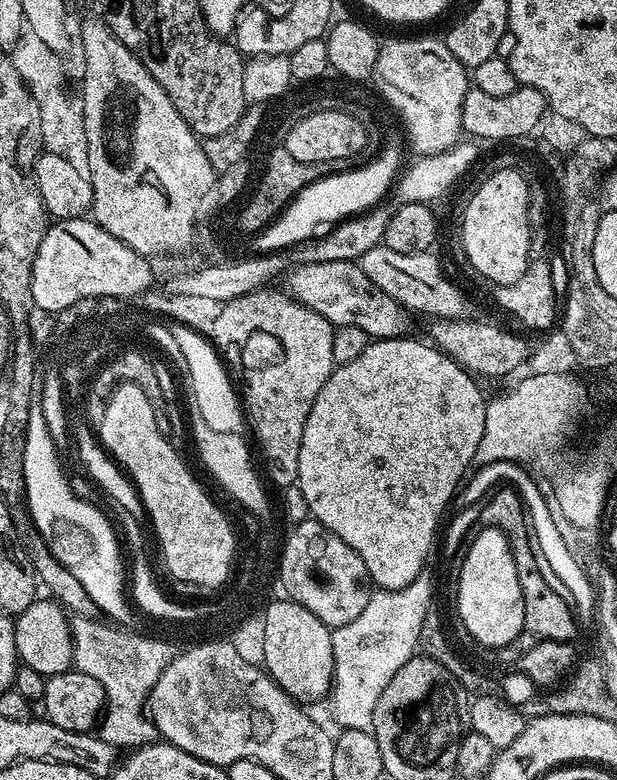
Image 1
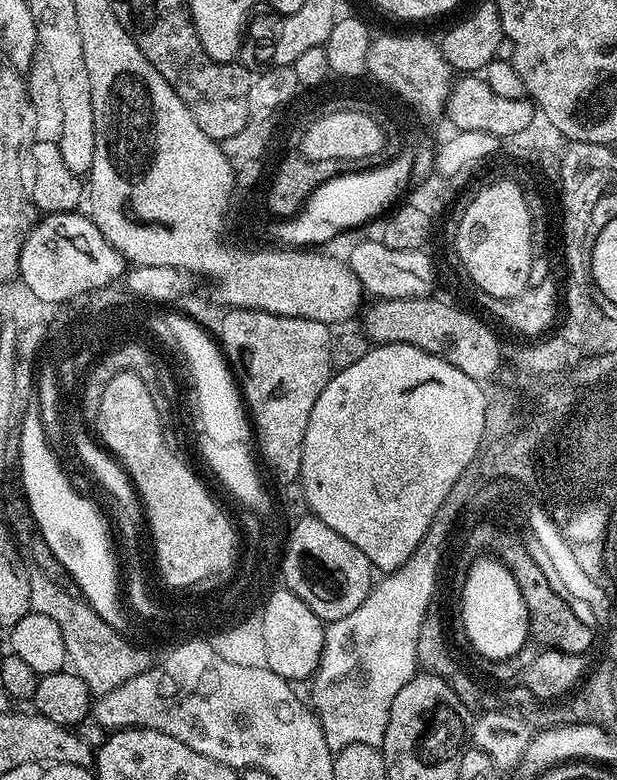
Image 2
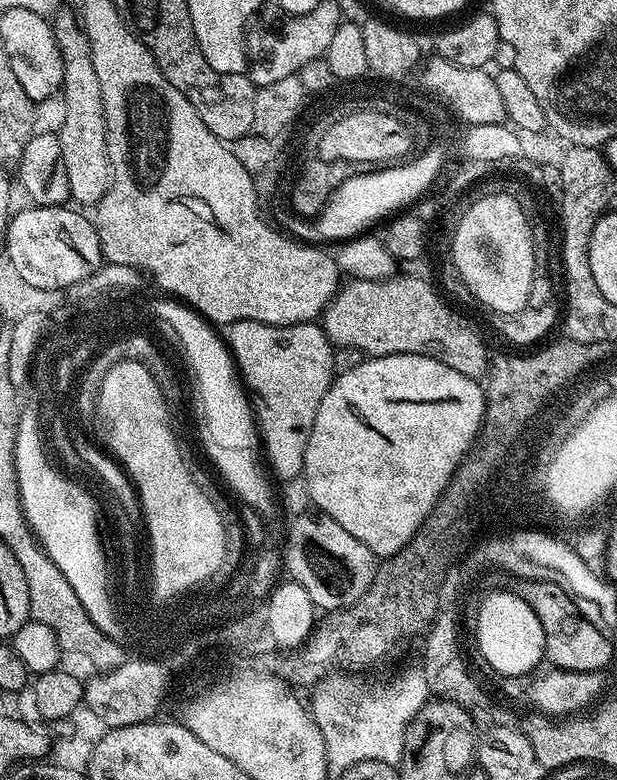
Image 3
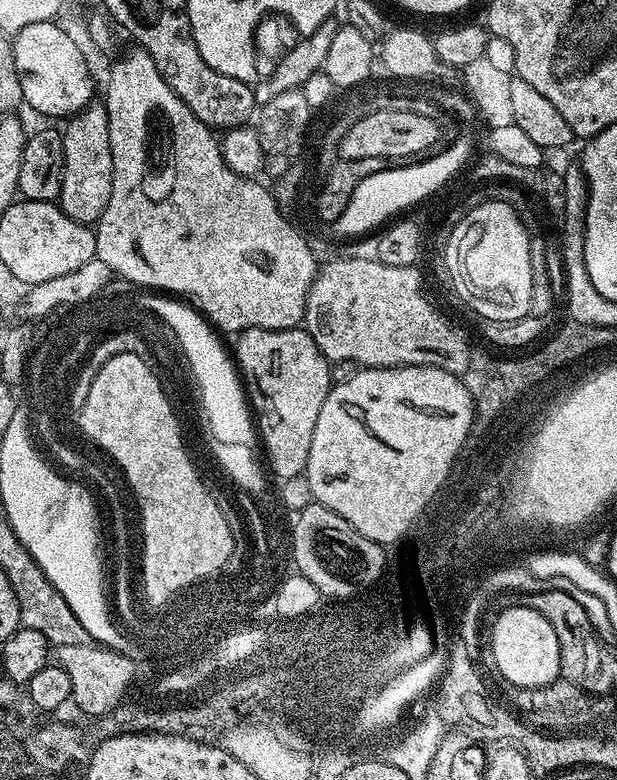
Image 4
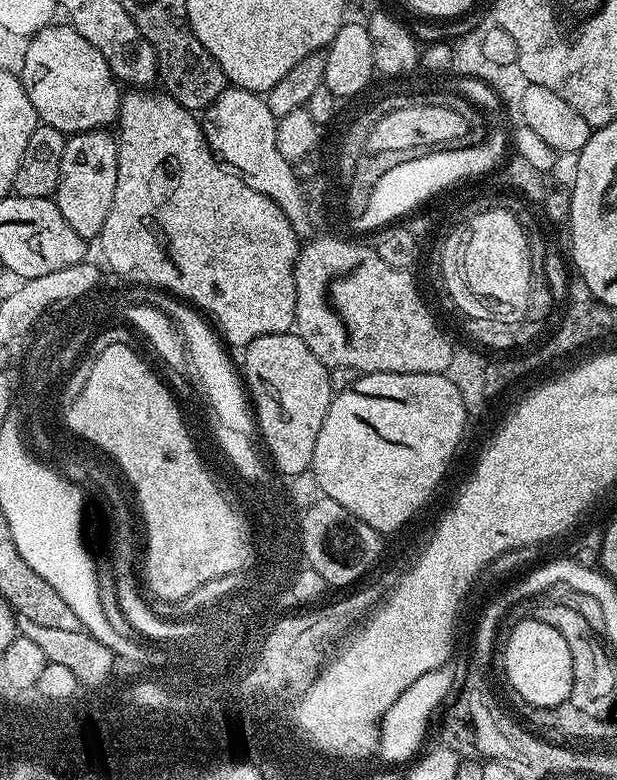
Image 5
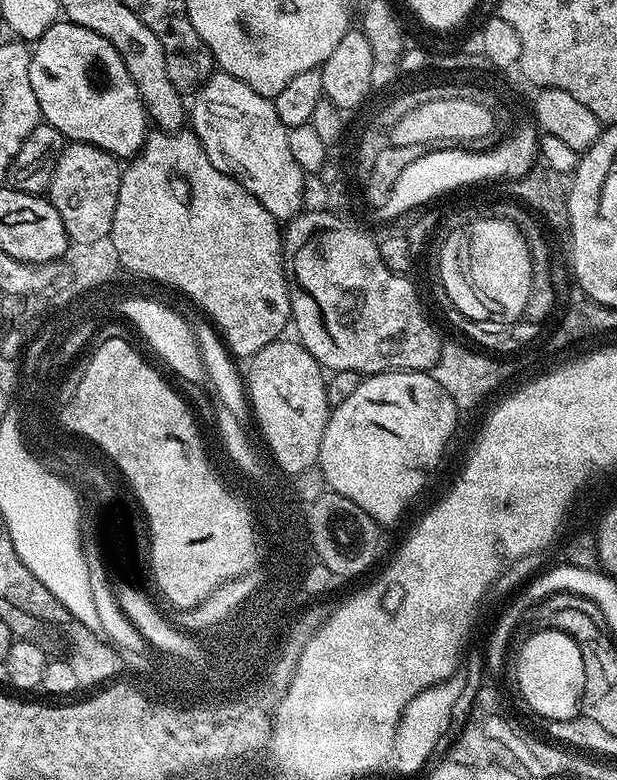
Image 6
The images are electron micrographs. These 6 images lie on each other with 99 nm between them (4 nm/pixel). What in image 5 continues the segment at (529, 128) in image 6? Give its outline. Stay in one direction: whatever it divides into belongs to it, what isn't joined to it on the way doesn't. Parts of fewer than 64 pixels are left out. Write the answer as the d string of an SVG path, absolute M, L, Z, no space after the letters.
M492 132L481 144L472 144L469 148L460 147L464 146L448 146L443 150L428 150L423 154L413 155L411 160L402 162L402 166L394 166L394 170L386 173L378 182L378 186L373 189L373 193L370 194L368 213L364 216L364 224L379 224L380 226L380 222L383 220L387 220L390 225L399 221L406 208L412 207L412 204L424 199L424 196L436 191L436 188L441 188L441 185L448 184L448 181L464 176L464 173L472 172L478 178L488 176L493 170L501 167L506 156L504 151L509 151L510 148L510 136L508 132L507 134Z

